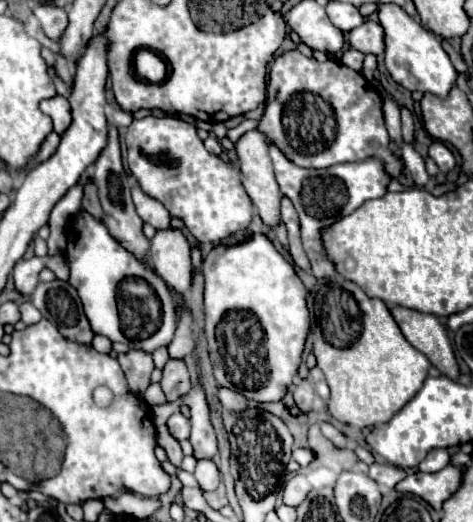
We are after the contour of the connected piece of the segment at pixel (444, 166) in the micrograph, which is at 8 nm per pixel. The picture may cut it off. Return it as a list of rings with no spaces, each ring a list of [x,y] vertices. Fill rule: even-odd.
[[[435,141],[431,147],[429,147],[429,155],[435,159],[435,163],[439,165],[441,171],[449,173],[453,167],[455,167],[455,155],[449,151],[449,147],[441,141]]]

